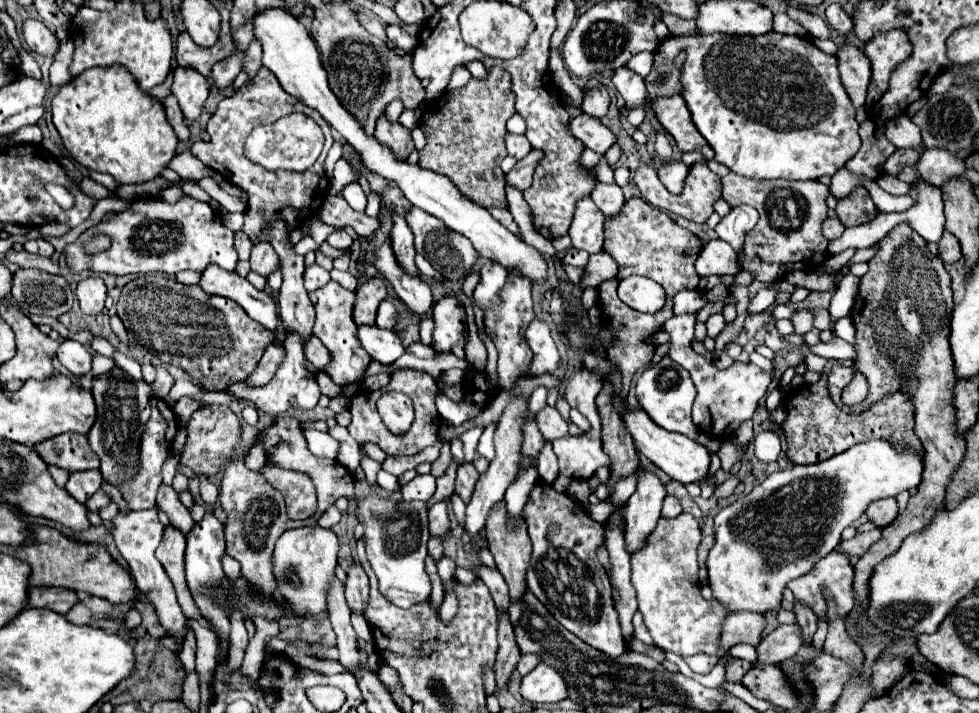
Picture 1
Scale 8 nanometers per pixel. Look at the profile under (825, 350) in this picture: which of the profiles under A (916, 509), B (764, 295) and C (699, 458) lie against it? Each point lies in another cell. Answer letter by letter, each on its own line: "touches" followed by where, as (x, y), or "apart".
A: touches (855, 352)
B: apart
C: apart

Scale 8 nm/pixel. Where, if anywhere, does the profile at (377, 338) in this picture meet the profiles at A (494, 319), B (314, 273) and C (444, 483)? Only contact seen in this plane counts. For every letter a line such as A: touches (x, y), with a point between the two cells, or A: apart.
A: apart
B: apart
C: apart

